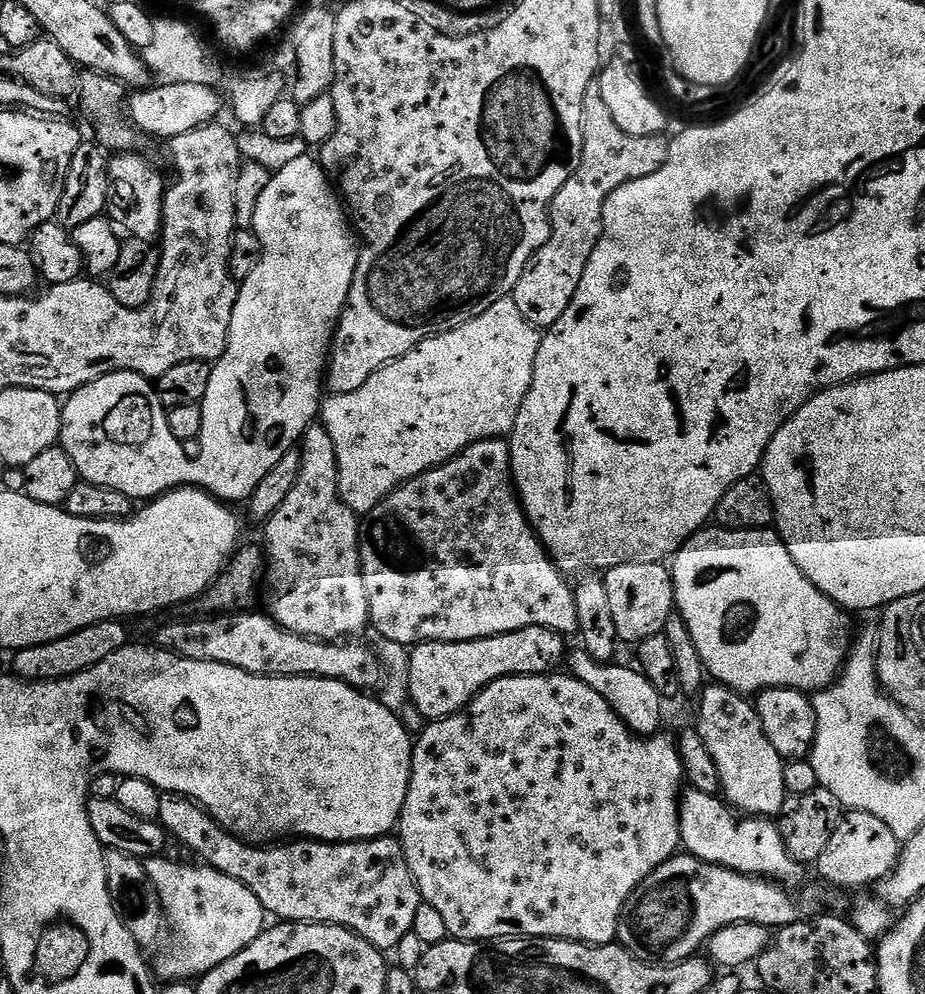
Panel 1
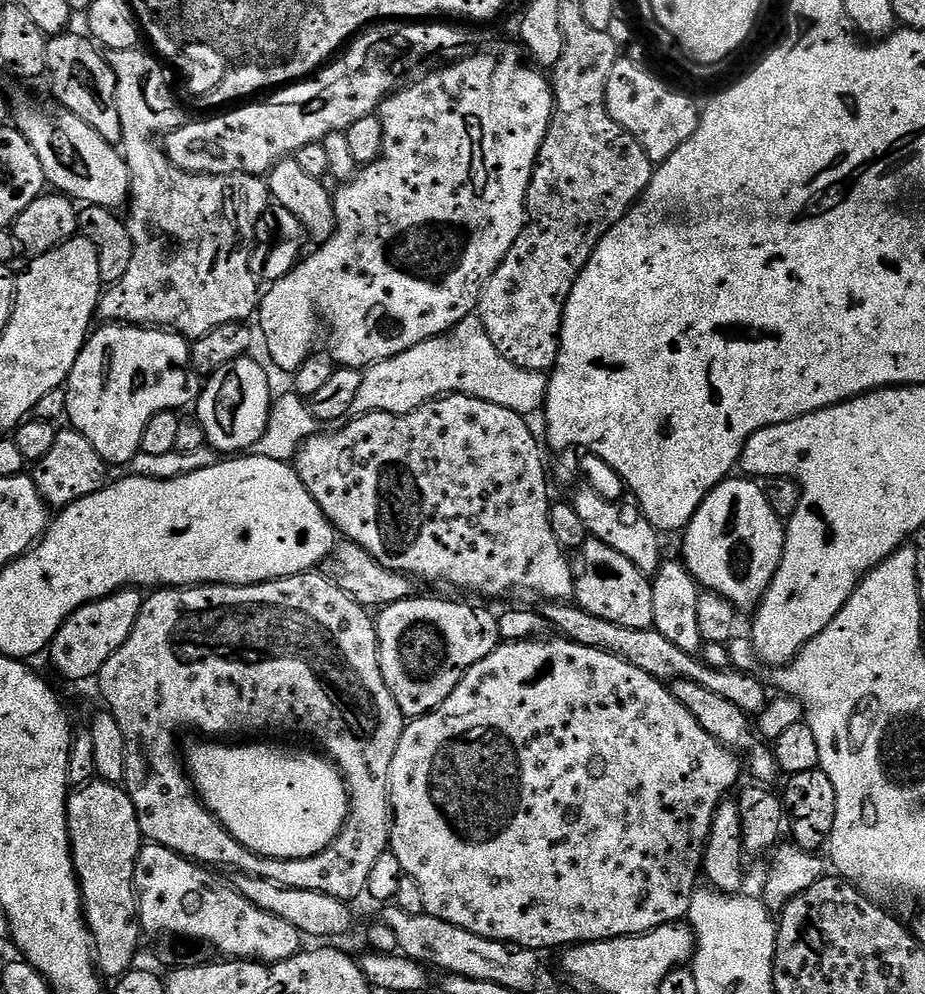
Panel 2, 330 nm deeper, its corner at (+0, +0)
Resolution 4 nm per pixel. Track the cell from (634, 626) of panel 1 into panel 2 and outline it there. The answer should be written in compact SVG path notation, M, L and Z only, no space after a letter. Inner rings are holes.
M588 539L582 549L584 555L584 573L576 576L575 603L598 618L606 618L606 622L614 622L618 626L631 628L650 628L654 618L654 598L652 582L643 576L630 562L630 558L622 558L618 550L600 540Z

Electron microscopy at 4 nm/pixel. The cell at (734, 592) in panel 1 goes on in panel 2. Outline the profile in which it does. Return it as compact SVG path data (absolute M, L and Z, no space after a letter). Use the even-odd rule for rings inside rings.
M729 478L721 482L698 506L694 518L683 529L684 556L682 563L701 589L717 592L738 610L755 609L770 586L774 574L780 569L786 535L785 521L770 506L763 487L752 478Z

